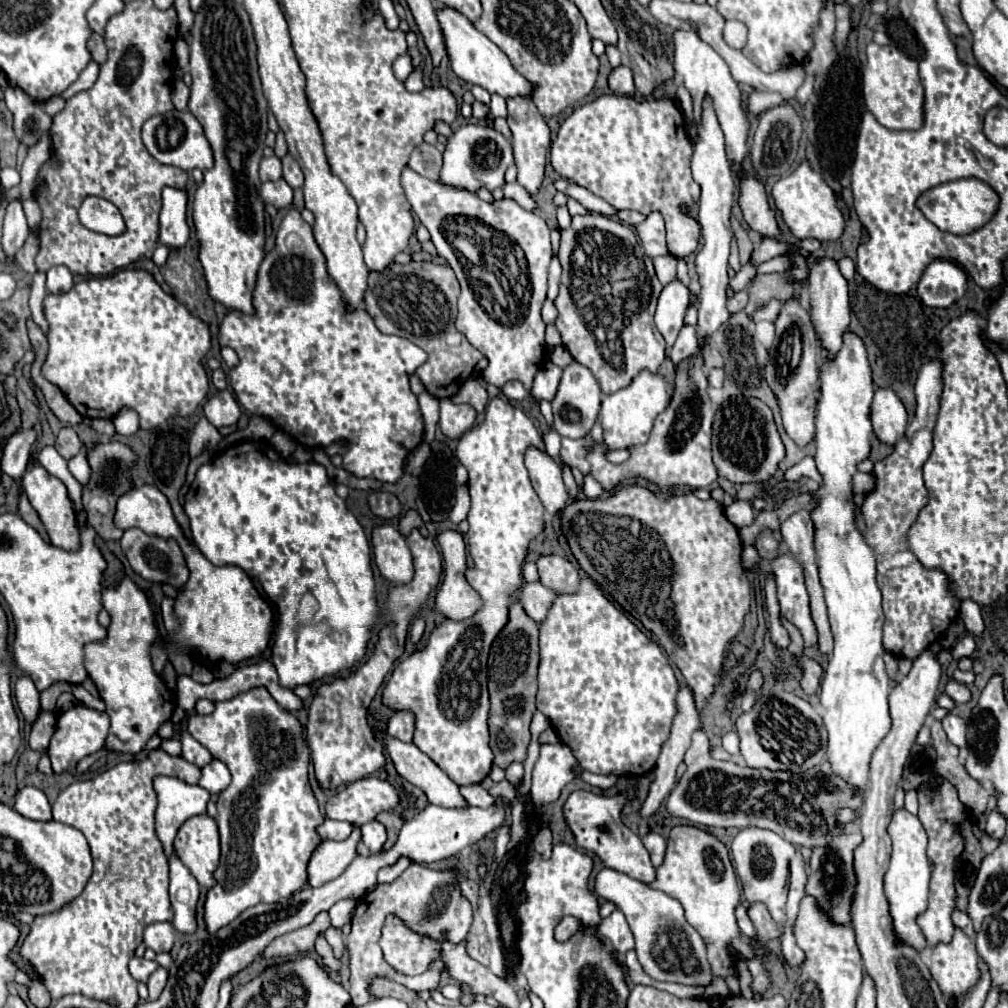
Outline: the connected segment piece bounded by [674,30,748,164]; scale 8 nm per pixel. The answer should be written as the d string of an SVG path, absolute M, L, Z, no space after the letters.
M678 30L674 34L674 44L676 44L676 50L674 50L674 68L682 76L684 86L690 90L690 94L694 98L694 114L696 114L696 120L700 118L704 94L712 96L718 122L720 122L720 126L724 130L724 136L726 136L728 158L732 162L740 164L744 160L744 156L748 154L748 144L746 144L746 138L748 138L748 122L746 122L746 110L742 106L742 92L740 92L736 80L730 76L730 68L726 66L726 62L722 60L720 54L716 54L708 44L704 44L698 38L698 34L694 30L690 30L690 32Z

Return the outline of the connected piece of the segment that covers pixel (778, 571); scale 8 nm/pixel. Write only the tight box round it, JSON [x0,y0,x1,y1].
[772,554,818,646]

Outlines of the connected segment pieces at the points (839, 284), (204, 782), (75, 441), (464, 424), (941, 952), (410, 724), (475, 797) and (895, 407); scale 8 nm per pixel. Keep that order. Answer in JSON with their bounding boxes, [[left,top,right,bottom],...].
[[808,260,850,360],[198,758,230,794],[56,426,82,460],[440,400,476,438],[930,928,978,996],[388,710,414,742],[460,784,488,808],[872,388,908,444]]

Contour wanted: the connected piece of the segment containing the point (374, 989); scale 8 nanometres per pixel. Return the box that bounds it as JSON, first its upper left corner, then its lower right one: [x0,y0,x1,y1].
[368,978,408,1004]

